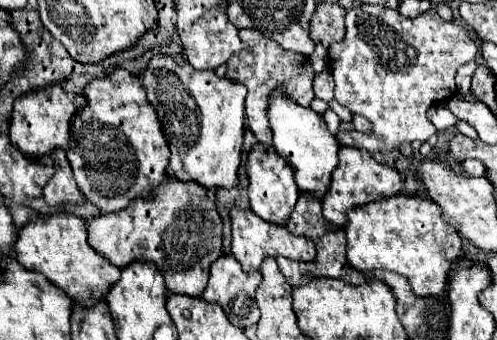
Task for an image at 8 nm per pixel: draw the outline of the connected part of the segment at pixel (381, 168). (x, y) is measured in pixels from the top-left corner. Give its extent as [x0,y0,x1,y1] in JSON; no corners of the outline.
[323,146,403,226]

